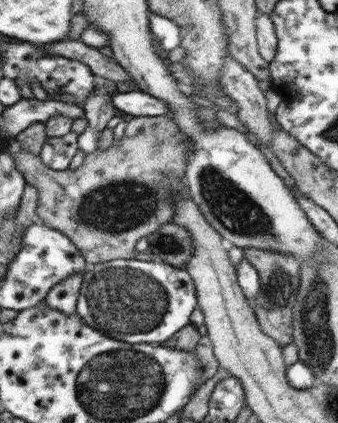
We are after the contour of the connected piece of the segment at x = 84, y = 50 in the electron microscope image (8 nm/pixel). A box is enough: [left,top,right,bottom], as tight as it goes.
[38,40,136,89]

